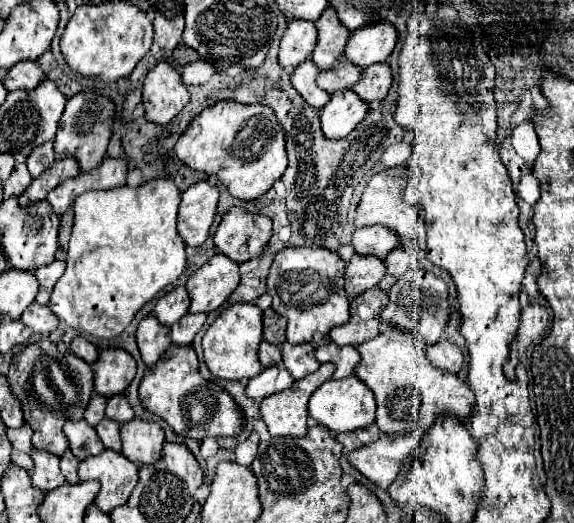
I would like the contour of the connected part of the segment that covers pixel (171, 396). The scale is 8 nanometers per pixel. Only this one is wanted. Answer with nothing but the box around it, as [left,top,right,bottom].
[139,346,243,442]

